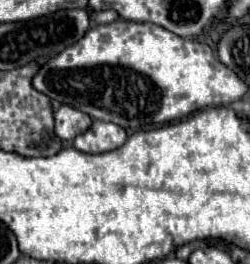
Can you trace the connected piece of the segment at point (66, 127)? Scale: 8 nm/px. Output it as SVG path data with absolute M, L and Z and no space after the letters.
M61 105L55 111L55 133L61 139L75 139L75 135L79 135L79 131L87 131L91 123L91 117L75 107Z

